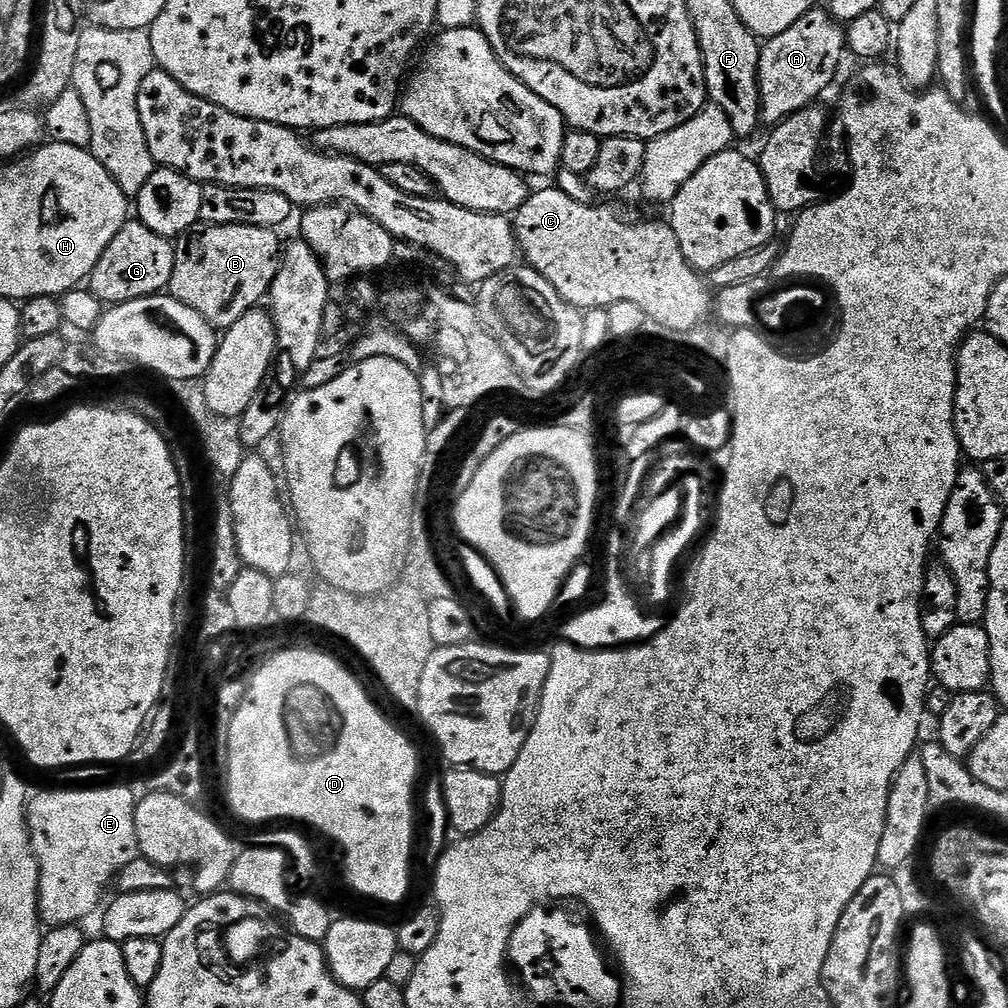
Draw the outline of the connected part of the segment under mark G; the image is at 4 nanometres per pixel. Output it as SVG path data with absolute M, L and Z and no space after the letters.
M139 218L129 219L122 230L106 246L102 258L94 266L86 281L88 291L105 306L125 304L128 300L137 300L143 296L155 296L167 289L174 274L176 244L169 237L154 234Z

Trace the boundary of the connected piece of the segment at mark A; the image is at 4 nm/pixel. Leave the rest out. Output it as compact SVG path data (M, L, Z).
M823 7L811 8L790 30L765 39L758 62L760 87L760 118L765 125L775 126L804 108L813 107L816 100L832 84L840 59L846 56L846 28L833 20L831 11Z

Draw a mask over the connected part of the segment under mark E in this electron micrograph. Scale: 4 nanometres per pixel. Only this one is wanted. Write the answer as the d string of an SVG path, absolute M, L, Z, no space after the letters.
M88 788L85 792L44 792L28 806L28 837L40 863L40 918L48 928L79 925L100 904L104 891L129 862L140 857L136 833L137 793L128 788Z

